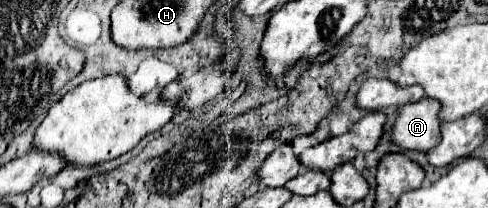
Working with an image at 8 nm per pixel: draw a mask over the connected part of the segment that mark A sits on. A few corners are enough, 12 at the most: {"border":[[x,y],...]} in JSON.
{"border":[[440,104],[402,106],[390,142],[428,152],[440,142]]}

